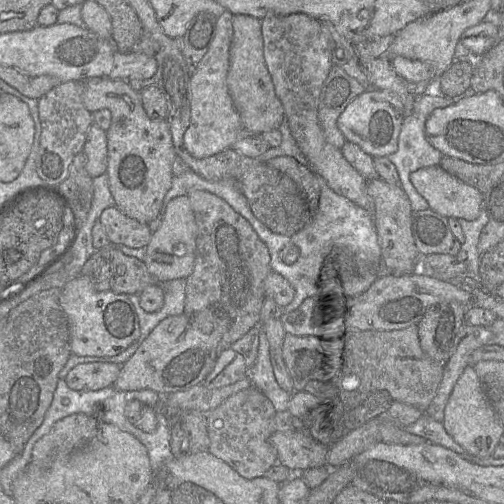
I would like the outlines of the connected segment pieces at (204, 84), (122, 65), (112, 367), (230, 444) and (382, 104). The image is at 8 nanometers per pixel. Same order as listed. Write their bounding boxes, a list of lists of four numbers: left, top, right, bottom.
[[183,11,242,158],[109,52,156,80],[64,363,122,392],[207,388,278,479],[337,86,404,157]]

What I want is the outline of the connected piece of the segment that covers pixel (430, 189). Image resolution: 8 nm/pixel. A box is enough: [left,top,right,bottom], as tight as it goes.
[410,165,483,221]

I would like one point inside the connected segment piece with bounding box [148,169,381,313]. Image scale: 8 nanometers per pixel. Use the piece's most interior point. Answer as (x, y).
(339, 243)

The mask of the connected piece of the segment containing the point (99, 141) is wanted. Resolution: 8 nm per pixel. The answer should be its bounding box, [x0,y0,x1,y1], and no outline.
[82,123,107,178]

